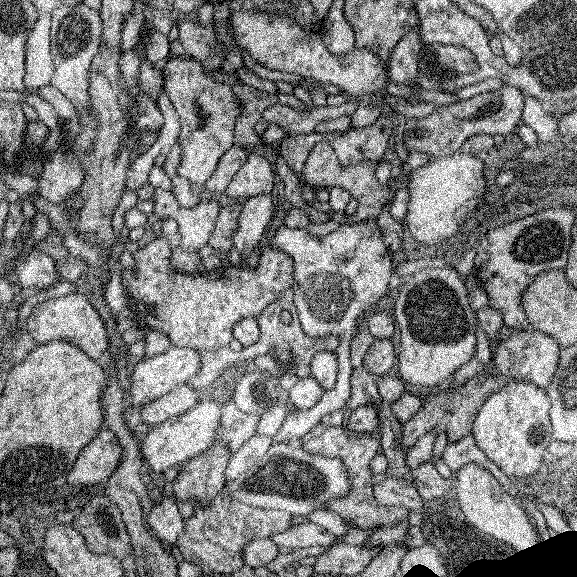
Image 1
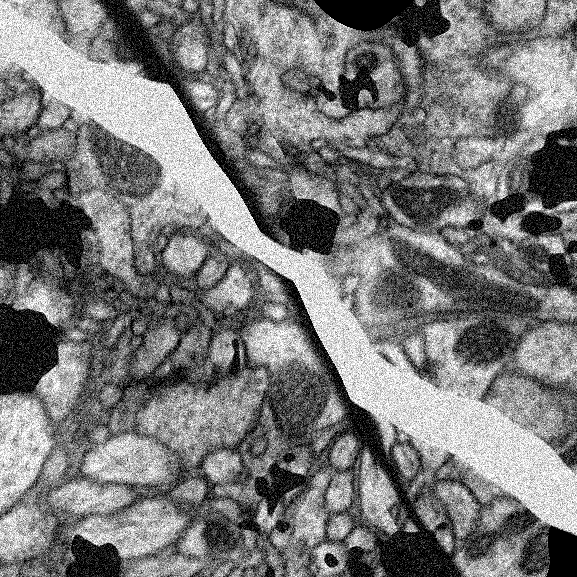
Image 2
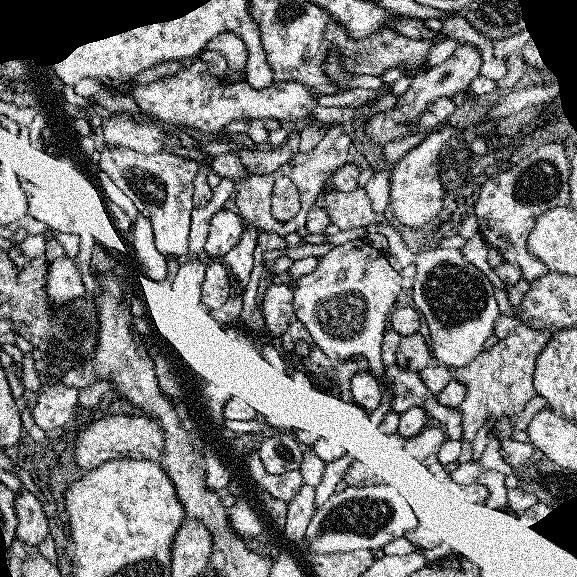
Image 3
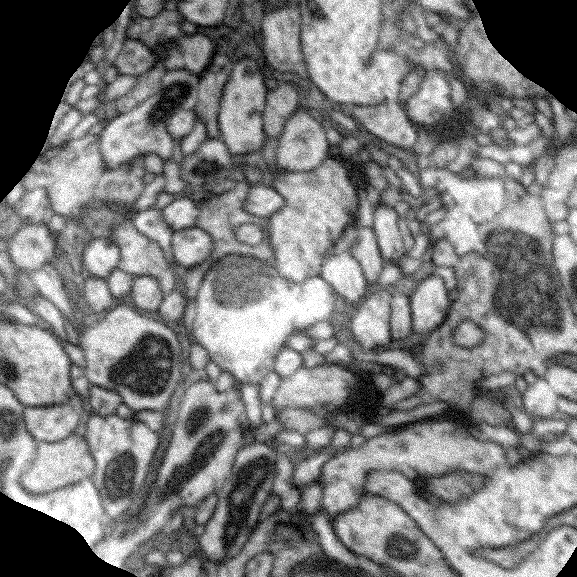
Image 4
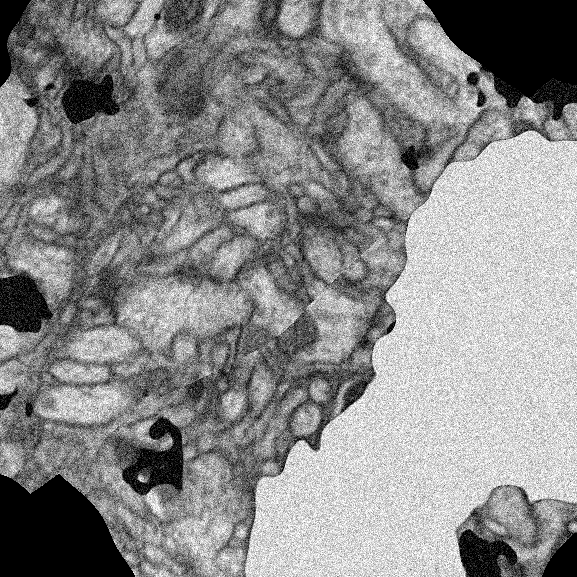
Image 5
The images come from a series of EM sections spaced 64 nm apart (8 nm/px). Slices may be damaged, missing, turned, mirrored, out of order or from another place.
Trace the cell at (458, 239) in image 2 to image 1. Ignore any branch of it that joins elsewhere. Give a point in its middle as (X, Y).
(484, 144)

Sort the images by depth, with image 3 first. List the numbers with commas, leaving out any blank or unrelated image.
3, 1, 5, 4, 2

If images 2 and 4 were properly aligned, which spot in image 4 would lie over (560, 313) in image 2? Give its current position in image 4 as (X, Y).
(100, 547)

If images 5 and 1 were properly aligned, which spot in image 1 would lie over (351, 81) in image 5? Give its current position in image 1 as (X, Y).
(222, 6)

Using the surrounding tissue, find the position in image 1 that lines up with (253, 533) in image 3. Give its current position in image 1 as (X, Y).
(150, 467)

